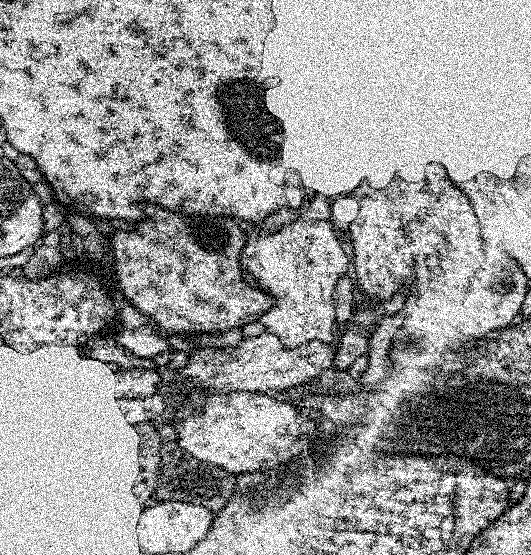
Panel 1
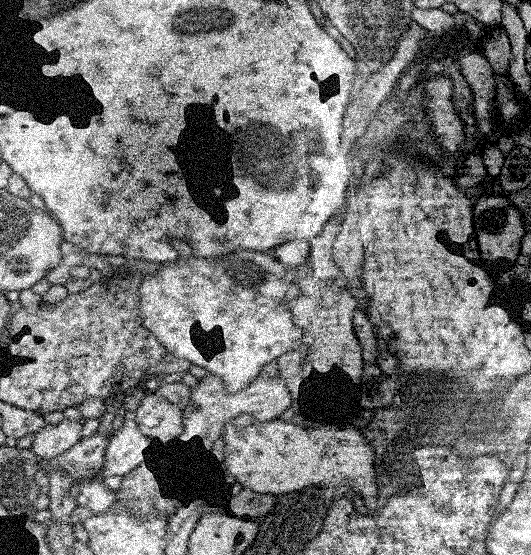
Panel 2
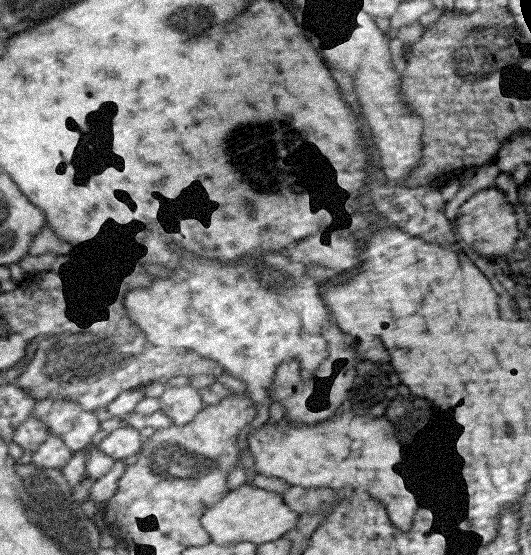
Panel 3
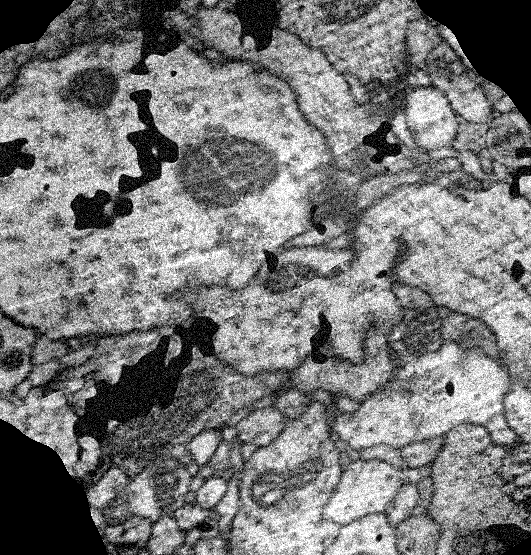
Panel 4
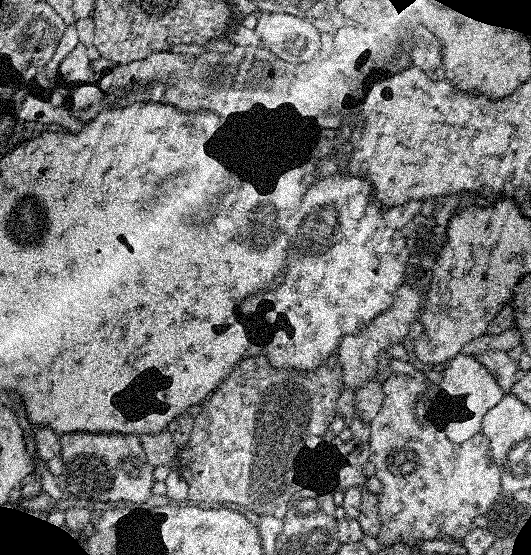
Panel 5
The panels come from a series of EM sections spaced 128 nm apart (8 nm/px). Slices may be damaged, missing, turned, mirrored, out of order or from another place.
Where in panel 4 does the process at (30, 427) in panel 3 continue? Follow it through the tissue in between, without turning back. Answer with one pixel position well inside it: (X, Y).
(138, 530)

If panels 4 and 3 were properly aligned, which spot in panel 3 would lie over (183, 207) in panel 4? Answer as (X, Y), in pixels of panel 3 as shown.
(231, 178)

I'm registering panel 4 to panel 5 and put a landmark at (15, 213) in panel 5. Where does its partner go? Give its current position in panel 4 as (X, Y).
(102, 79)

